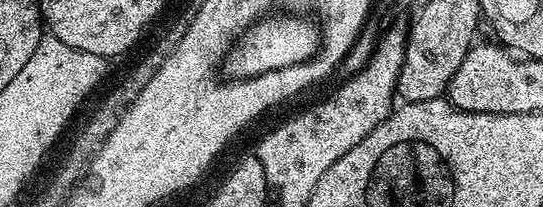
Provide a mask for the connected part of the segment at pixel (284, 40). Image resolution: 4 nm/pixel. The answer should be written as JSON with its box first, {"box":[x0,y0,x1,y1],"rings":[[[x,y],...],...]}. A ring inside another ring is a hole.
{"box":[225,16,321,78],"rings":[[[275,16],[266,19],[260,19],[251,29],[245,33],[240,44],[227,56],[225,70],[230,77],[251,78],[254,75],[261,75],[265,72],[275,71],[277,68],[291,67],[295,63],[307,62],[318,53],[318,47],[321,42],[321,36],[318,29],[315,29],[307,22],[308,19],[299,16],[281,16],[281,19],[275,19]]]}

